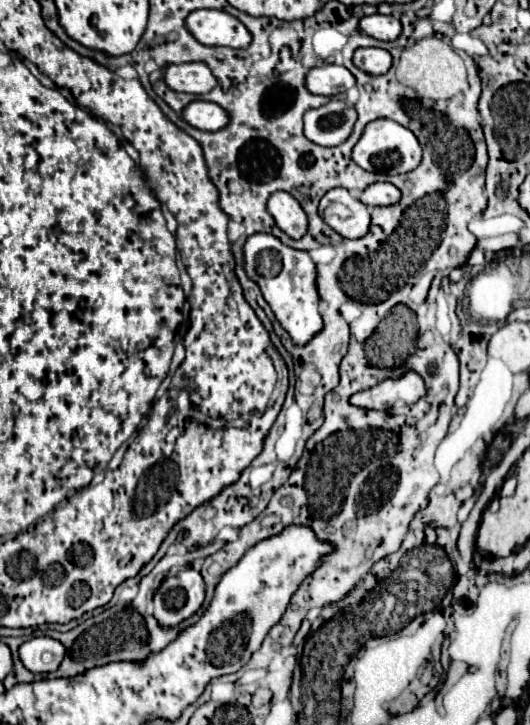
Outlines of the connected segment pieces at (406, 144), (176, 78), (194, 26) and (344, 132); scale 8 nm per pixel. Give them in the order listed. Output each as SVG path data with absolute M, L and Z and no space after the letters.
M380 119L380 121L372 121L366 125L364 135L360 137L360 141L356 143L354 151L352 151L352 159L366 171L372 173L384 173L384 175L402 175L408 173L412 169L416 169L420 165L422 159L422 147L416 139L416 135L398 125L396 121L390 119Z
M202 61L166 67L166 85L174 91L204 95L216 87L216 77Z
M200 9L190 13L186 27L204 45L246 49L252 41L250 31L236 17L218 9Z
M330 101L304 115L304 133L310 141L326 147L344 143L352 135L358 113L346 101Z

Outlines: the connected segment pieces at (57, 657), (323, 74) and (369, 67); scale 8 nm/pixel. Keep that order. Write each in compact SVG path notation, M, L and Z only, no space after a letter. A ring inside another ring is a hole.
M34 637L20 645L20 659L24 667L32 673L56 671L64 655L66 655L64 645L52 637Z
M318 65L308 73L308 91L316 95L336 95L356 85L356 77L344 65Z
M378 47L356 49L354 65L366 73L382 75L382 73L388 73L388 69L392 67L392 55L386 49L378 49Z

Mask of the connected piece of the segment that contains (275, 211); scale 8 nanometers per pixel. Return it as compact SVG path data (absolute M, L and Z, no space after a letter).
M276 191L268 199L268 211L276 219L276 225L292 239L300 239L308 231L308 219L302 205L286 191Z

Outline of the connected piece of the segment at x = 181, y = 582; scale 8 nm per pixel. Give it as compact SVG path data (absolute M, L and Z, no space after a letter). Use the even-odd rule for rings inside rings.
M186 567L162 581L154 593L154 617L164 627L176 627L192 617L204 603L206 585L198 571Z

